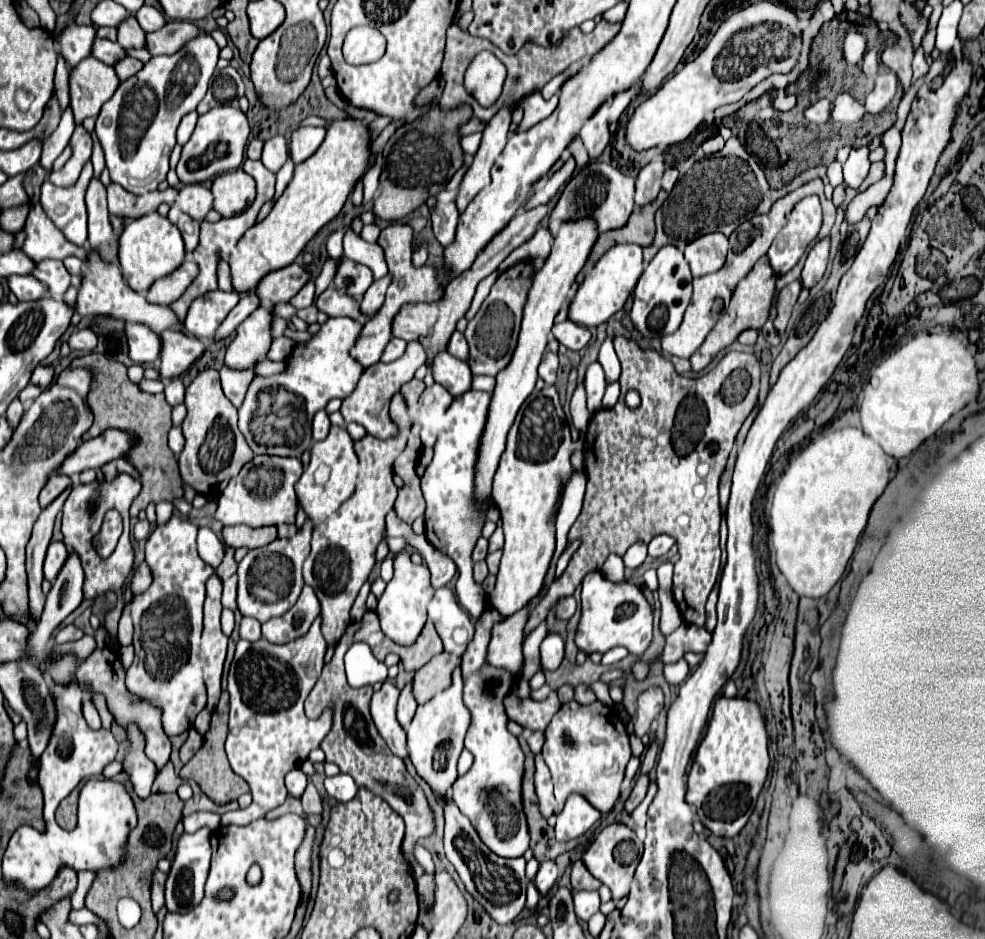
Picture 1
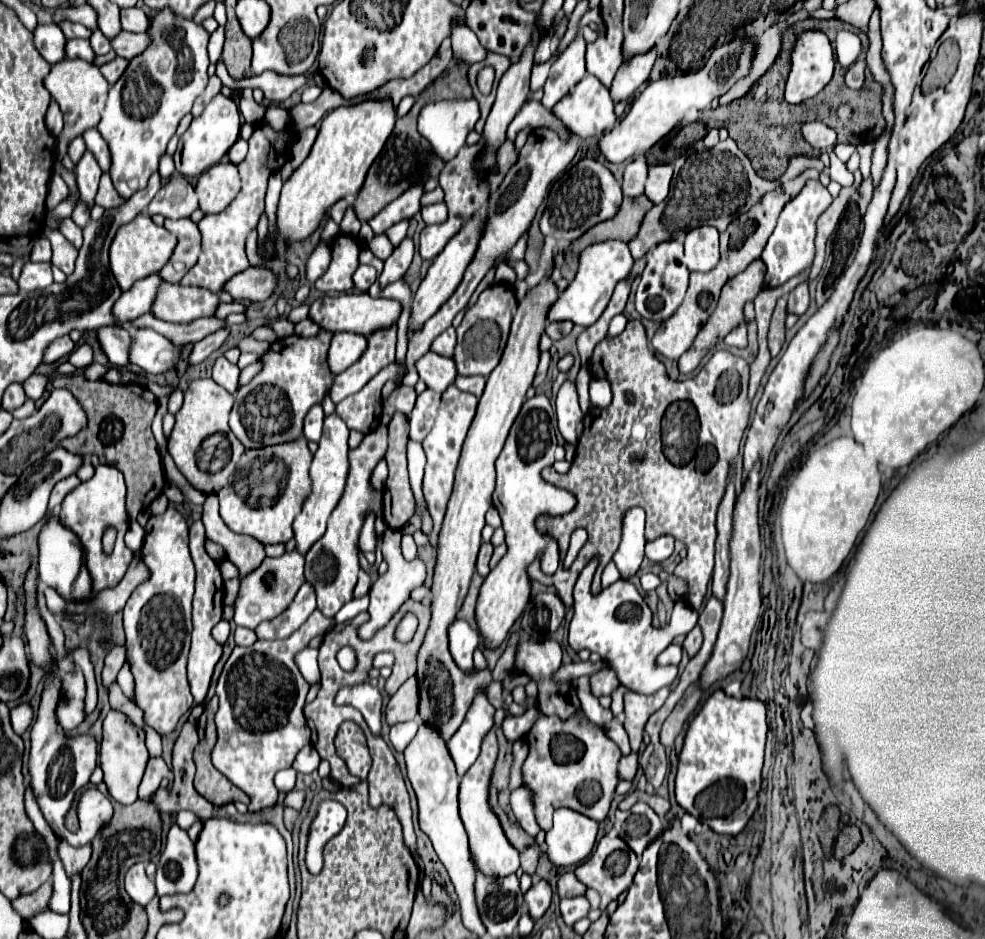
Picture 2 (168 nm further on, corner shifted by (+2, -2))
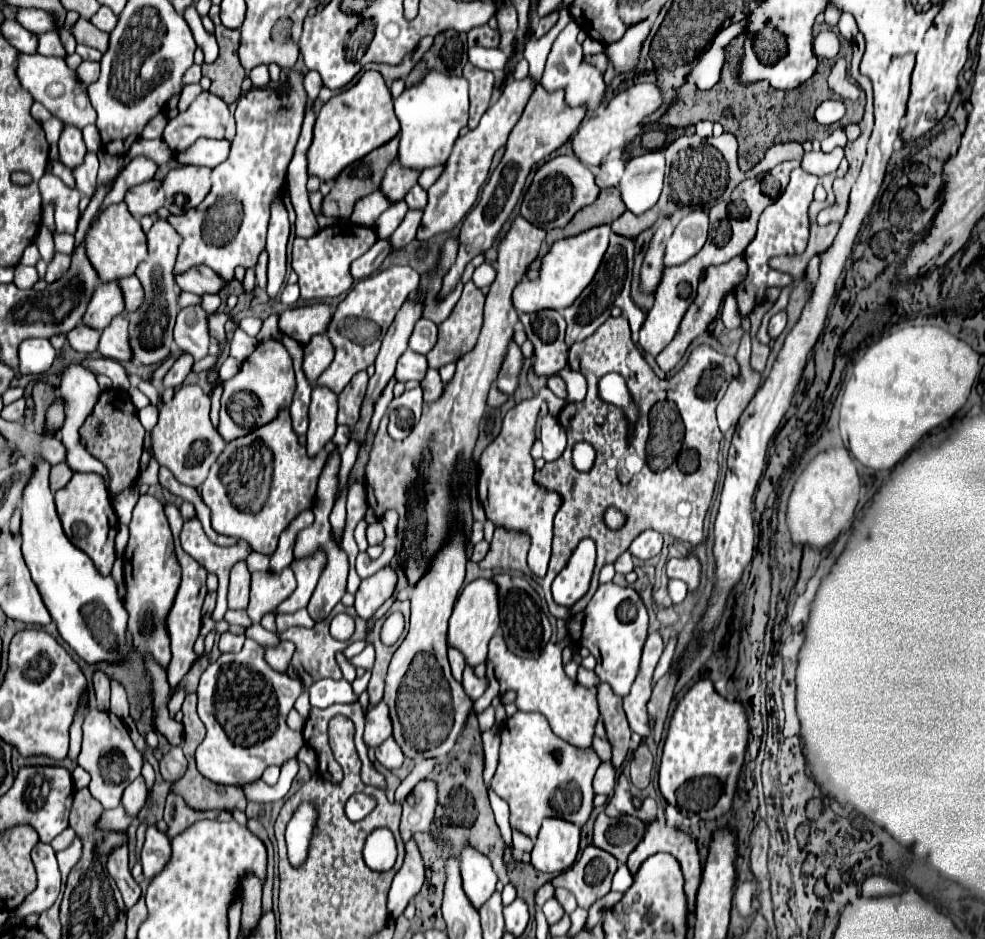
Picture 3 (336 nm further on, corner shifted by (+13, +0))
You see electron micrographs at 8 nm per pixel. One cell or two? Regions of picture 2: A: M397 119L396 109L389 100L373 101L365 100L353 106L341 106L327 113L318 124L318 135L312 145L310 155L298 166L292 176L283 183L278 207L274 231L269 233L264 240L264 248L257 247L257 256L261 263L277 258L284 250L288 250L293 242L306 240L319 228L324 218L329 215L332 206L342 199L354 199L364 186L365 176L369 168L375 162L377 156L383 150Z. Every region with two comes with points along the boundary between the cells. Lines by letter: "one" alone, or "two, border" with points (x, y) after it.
A: one

